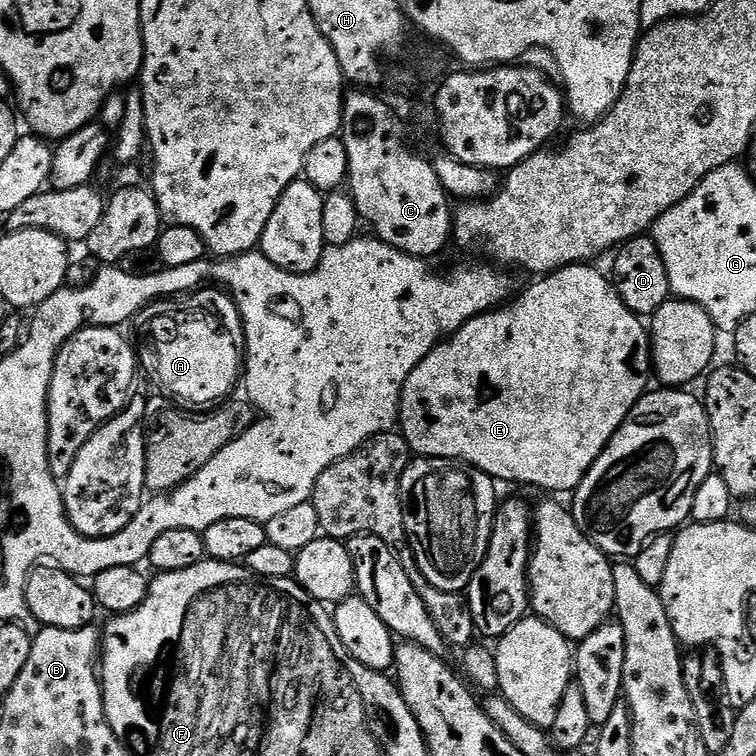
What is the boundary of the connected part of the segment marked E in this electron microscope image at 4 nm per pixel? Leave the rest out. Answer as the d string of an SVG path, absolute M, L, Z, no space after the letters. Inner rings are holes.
M581 262L571 264L569 268L559 268L557 272L541 275L537 279L540 281L530 285L520 297L517 295L511 302L497 306L491 312L484 312L481 316L475 316L470 322L463 324L455 334L443 340L438 347L430 350L430 354L426 354L426 358L422 358L418 366L414 366L400 395L398 428L417 457L463 462L482 470L497 482L513 480L516 484L533 484L536 488L545 488L548 494L568 494L579 486L590 466L594 466L604 447L612 440L612 435L620 429L630 410L634 410L644 393L649 391L648 375L650 378L654 372L652 345L645 321L635 316L626 306L626 302L622 302L611 279L592 267L596 266Z

